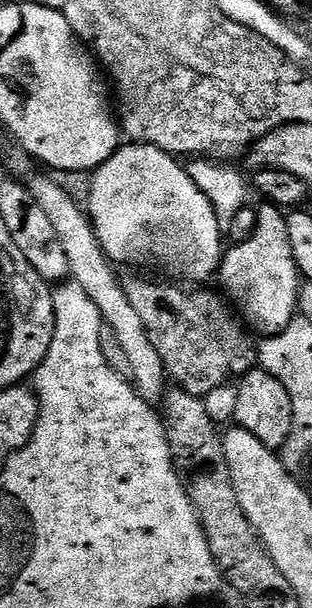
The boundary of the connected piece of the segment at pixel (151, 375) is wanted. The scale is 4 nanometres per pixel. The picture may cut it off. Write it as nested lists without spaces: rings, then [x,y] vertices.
[[[48,176],[34,177],[32,181],[27,181],[26,187],[32,192],[32,197],[38,202],[38,206],[42,206],[46,218],[50,218],[50,223],[62,242],[62,250],[66,250],[66,262],[71,279],[82,286],[86,294],[90,294],[94,306],[98,306],[101,321],[107,328],[114,330],[114,338],[118,338],[118,346],[122,346],[122,351],[130,361],[132,371],[130,380],[136,393],[149,404],[159,405],[166,391],[164,363],[158,355],[158,350],[154,350],[153,344],[150,343],[150,334],[146,334],[146,326],[142,326],[142,317],[138,314],[138,310],[130,306],[130,298],[126,298],[121,277],[119,275],[116,277],[117,269],[113,261],[109,260],[102,250],[87,211],[81,205],[79,208],[75,198]]]

